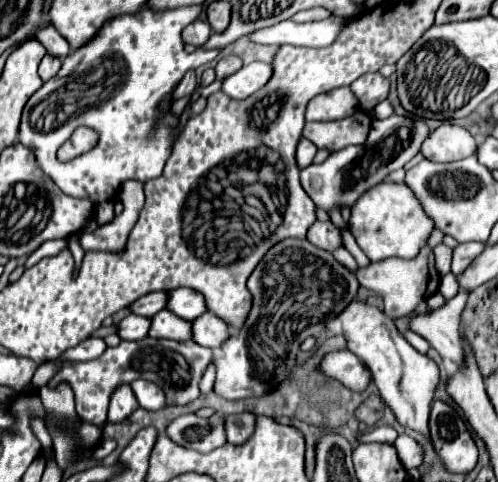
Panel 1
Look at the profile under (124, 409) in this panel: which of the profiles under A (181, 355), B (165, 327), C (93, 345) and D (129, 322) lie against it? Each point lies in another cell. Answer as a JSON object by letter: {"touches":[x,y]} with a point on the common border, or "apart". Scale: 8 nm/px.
{"A":{"touches":[111,395]},"B":"apart","C":"apart","D":"apart"}

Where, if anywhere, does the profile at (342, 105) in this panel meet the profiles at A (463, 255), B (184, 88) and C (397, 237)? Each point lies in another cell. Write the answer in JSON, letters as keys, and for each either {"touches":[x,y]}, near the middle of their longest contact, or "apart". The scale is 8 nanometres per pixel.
{"A":"apart","B":"apart","C":"apart"}

